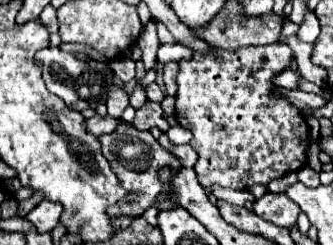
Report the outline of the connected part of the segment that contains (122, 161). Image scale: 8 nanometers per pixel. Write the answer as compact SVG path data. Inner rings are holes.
M121 123L115 133L99 137L101 147L103 147L103 155L109 161L113 173L117 175L117 179L121 181L119 185L127 191L127 195L117 201L113 207L107 209L109 217L139 217L141 213L145 213L149 207L157 207L159 211L167 211L167 209L175 209L179 203L175 199L175 189L173 189L173 177L181 171L183 163L165 147L161 147L157 143L157 139L149 133L149 131L137 131L133 125ZM163 167L171 169L171 177L167 181L159 179L159 171ZM159 195L165 195L163 201L157 201Z

